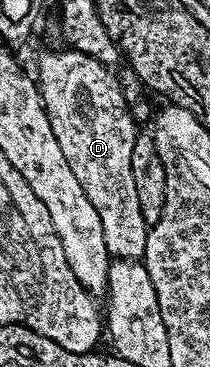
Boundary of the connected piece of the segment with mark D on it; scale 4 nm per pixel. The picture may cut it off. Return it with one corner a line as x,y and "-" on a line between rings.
63,49
42,55
34,69
50,128
54,128
54,137
66,160
70,160
70,169
78,176
82,192
86,192
94,212
98,212
98,220
102,220
102,236
106,236
109,255
116,260
143,259
150,227
142,220
130,168
137,123
132,121
132,111
112,70
82,52

